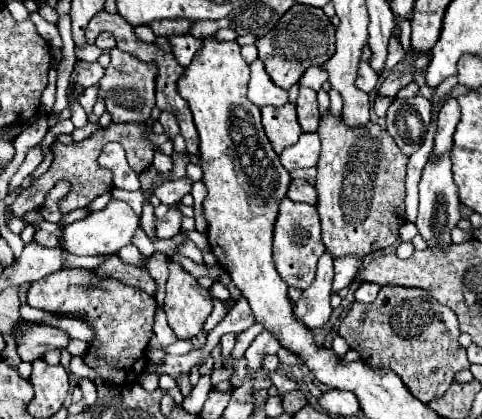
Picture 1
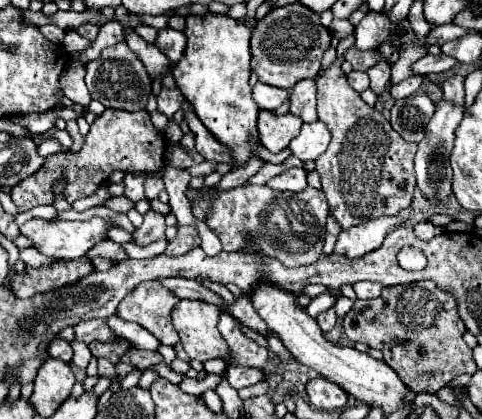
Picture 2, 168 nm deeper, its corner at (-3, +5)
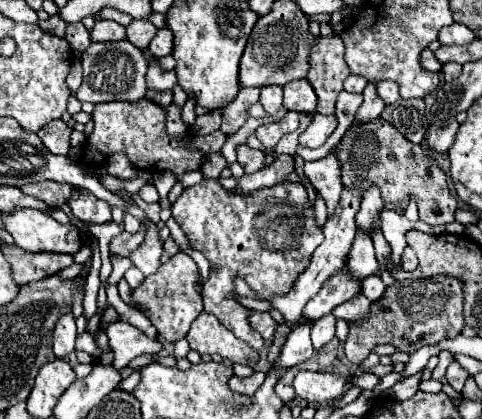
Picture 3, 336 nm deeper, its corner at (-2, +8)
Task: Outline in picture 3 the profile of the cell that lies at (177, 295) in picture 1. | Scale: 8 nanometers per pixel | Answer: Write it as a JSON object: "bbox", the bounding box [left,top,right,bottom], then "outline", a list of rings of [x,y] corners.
{"bbox":[186,312,258,366],"outline":[[[202,312],[198,320],[194,320],[192,328],[186,334],[186,340],[190,342],[190,348],[198,354],[220,354],[222,358],[232,360],[234,364],[246,364],[256,366],[258,364],[258,350],[250,348],[234,336],[228,328],[224,328],[216,316],[210,316],[208,312]]]}

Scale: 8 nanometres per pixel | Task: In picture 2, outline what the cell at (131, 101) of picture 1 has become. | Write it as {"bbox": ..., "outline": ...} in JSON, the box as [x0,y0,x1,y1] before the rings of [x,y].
{"bbox":[85,41,151,111],"outline":[[[125,41],[117,43],[115,47],[103,49],[99,59],[89,61],[85,69],[87,69],[85,83],[95,101],[103,103],[105,107],[123,111],[141,111],[147,107],[147,99],[151,95],[151,77],[147,75],[143,63],[135,57],[135,53],[127,47]]]}

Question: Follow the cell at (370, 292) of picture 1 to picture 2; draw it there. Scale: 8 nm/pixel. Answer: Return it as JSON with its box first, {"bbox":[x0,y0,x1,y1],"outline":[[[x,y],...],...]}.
{"bbox":[353,281,381,299],"outline":[[[361,281],[361,283],[355,283],[353,285],[355,293],[357,293],[357,299],[375,299],[381,295],[381,285],[379,283],[371,283],[371,281]]]}

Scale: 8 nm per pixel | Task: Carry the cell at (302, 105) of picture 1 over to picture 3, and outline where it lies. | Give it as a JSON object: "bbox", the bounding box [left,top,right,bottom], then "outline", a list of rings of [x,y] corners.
{"bbox":[284,78,316,114],"outline":[[[306,78],[292,80],[284,86],[284,106],[294,112],[314,114],[316,112],[316,94]]]}

